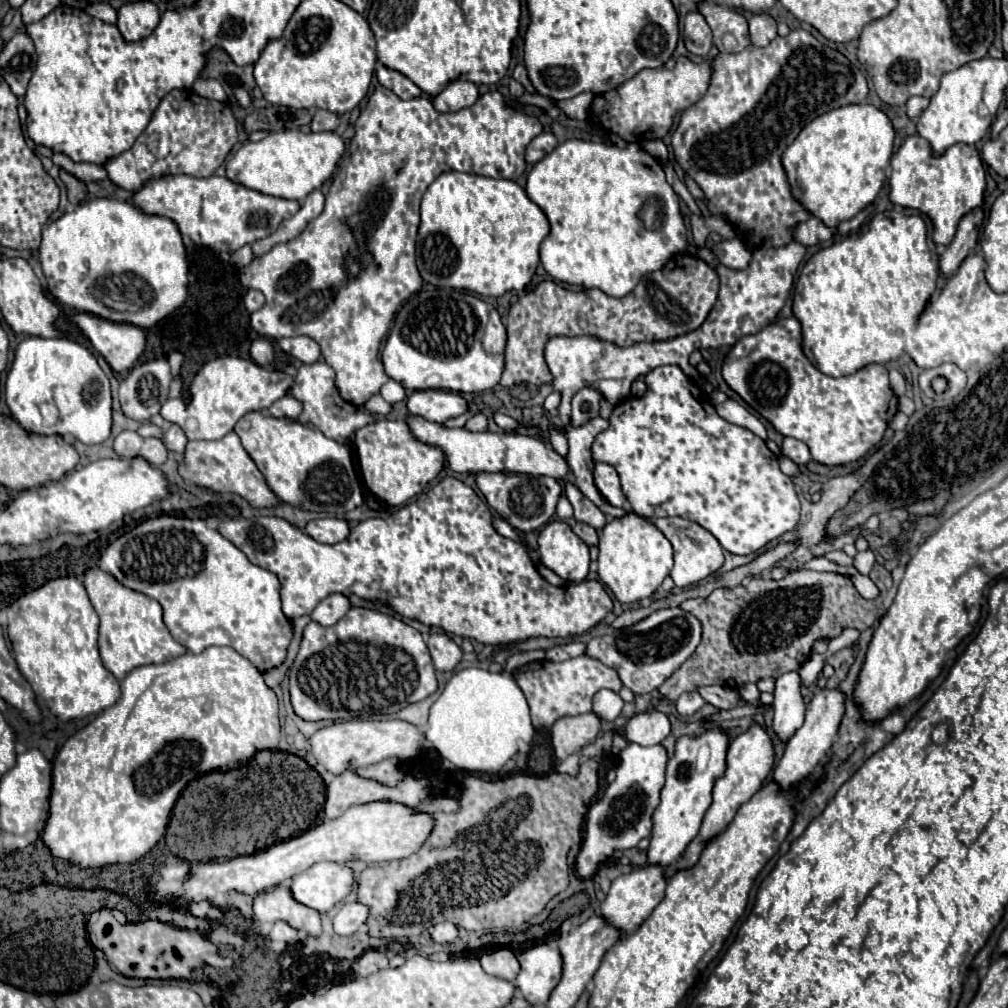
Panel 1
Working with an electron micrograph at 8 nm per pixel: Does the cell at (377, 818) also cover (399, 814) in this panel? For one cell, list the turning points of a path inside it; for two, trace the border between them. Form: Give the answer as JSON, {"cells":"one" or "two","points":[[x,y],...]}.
{"cells":"one","points":[[388,815]]}

